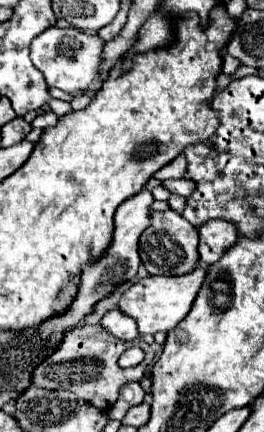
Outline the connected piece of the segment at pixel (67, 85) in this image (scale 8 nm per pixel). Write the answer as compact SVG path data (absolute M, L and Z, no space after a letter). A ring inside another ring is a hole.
M48 28L38 38L32 40L32 64L44 74L48 86L56 86L72 96L70 104L74 110L82 110L88 106L92 96L102 88L104 74L100 72L100 66L104 62L104 40L98 34L86 34L76 28ZM76 92L82 92L76 96Z

